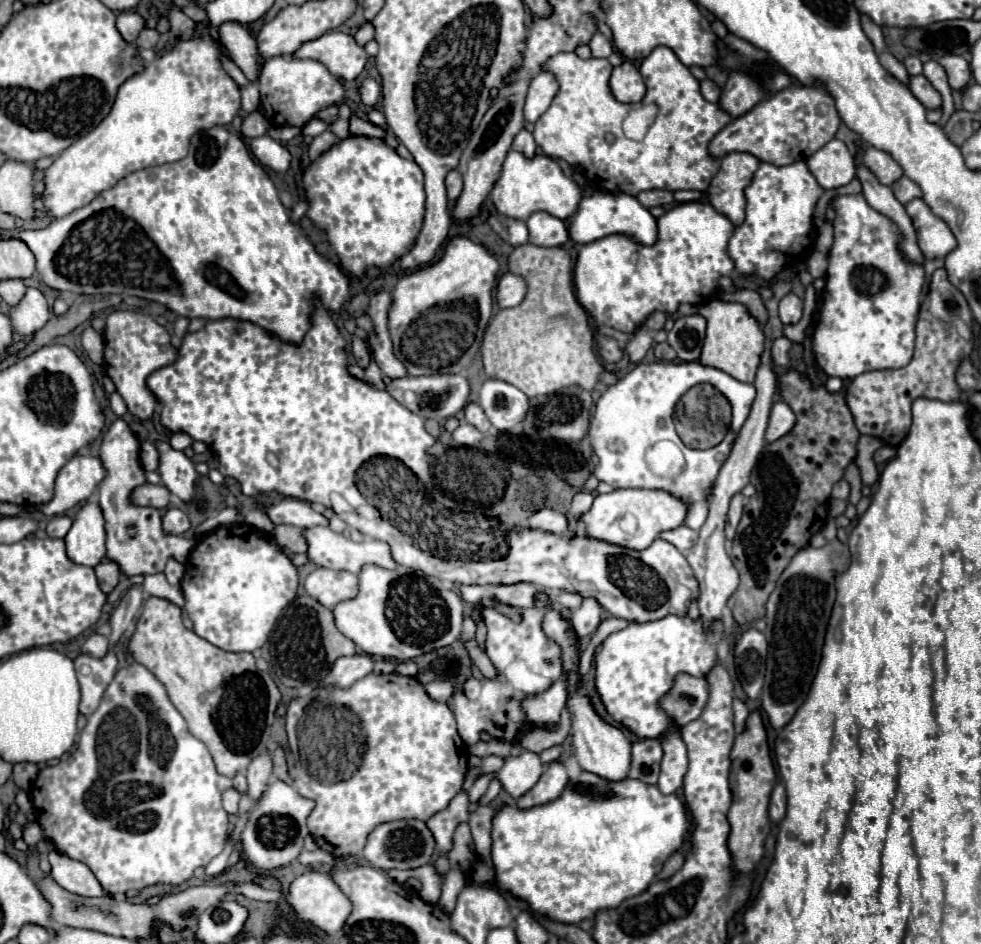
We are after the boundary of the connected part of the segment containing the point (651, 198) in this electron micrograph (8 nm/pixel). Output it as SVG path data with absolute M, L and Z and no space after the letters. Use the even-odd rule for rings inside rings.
M647 190L641 192L637 196L637 200L645 206L645 208L653 208L653 206L671 206L675 204L673 192L671 190Z

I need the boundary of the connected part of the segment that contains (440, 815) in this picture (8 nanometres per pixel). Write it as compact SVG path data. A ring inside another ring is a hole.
M465 790L457 792L453 802L437 812L435 816L431 816L425 824L431 830L433 838L435 838L435 848L439 854L447 854L453 848L453 836L455 836L455 828L461 822L469 820L469 796Z

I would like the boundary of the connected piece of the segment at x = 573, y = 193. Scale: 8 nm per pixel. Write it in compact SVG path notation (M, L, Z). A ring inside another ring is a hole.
M509 150L503 170L491 190L491 200L497 212L511 218L527 220L533 212L543 210L543 212L553 214L555 218L567 220L575 216L579 202L583 200L585 188L587 184L577 184L573 178L565 176L563 168L559 166L555 158L545 156L545 154L535 154L533 158L525 158L521 152Z

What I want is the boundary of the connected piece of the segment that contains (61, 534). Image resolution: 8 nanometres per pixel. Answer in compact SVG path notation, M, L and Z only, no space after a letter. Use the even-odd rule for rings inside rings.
M55 516L47 524L47 534L49 534L49 538L65 538L69 528L71 528L71 518Z

